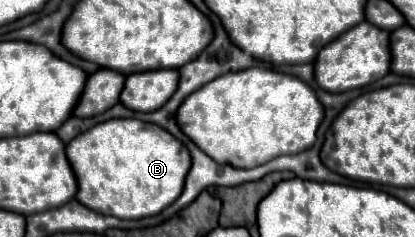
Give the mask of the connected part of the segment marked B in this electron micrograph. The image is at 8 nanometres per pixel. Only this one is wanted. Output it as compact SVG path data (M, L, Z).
M134 118L108 120L78 134L66 144L66 158L74 168L74 176L78 176L76 200L86 204L86 208L94 208L94 212L118 216L122 220L138 220L162 212L174 202L174 196L180 196L186 172L190 170L190 154L178 140L156 124L146 124Z

